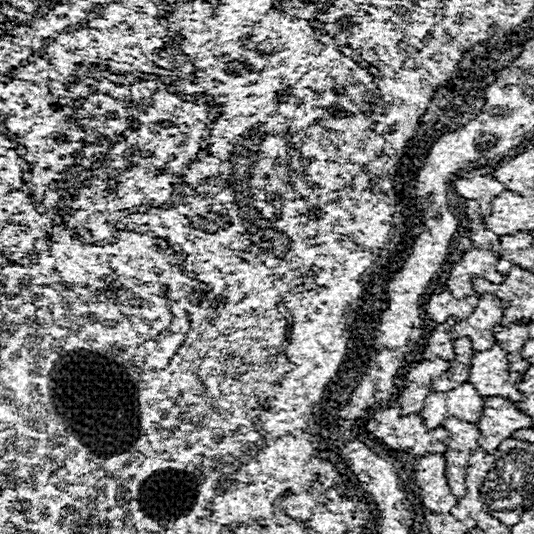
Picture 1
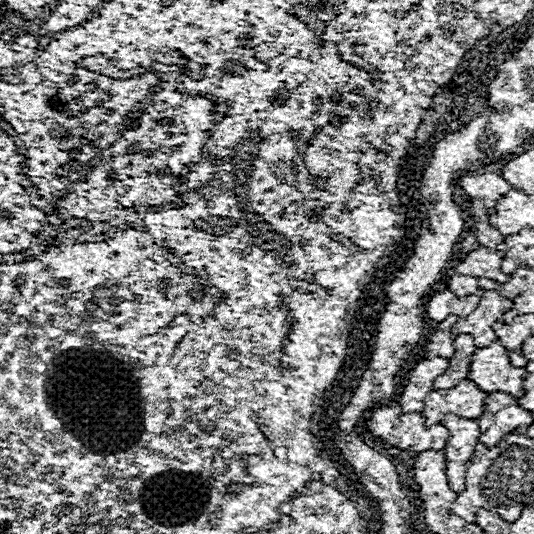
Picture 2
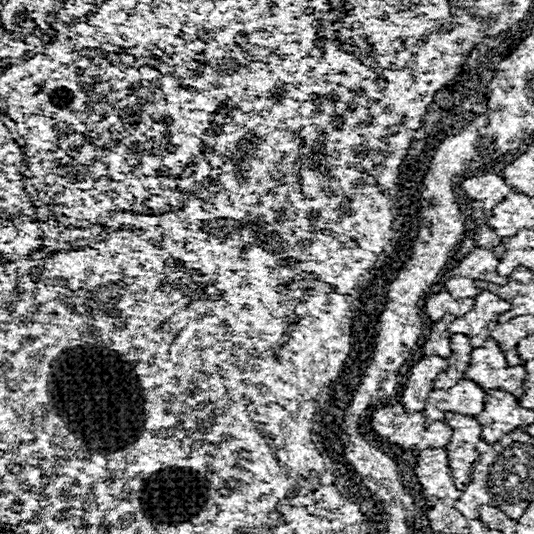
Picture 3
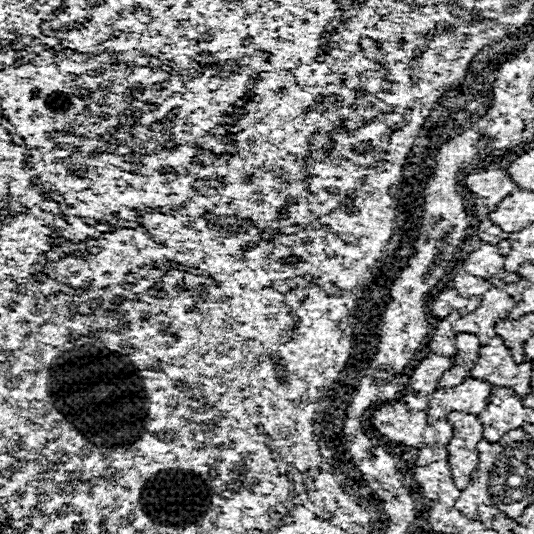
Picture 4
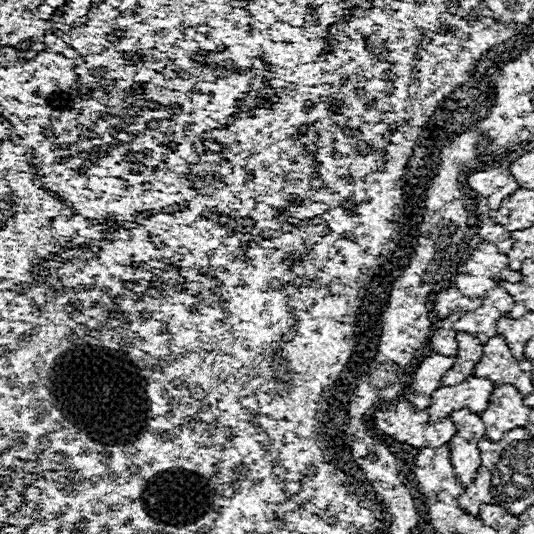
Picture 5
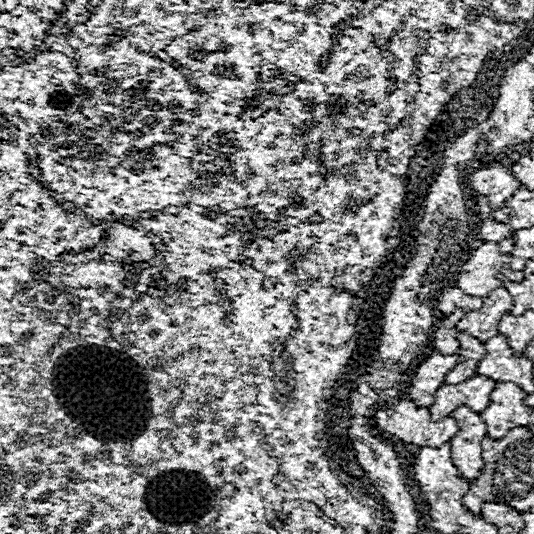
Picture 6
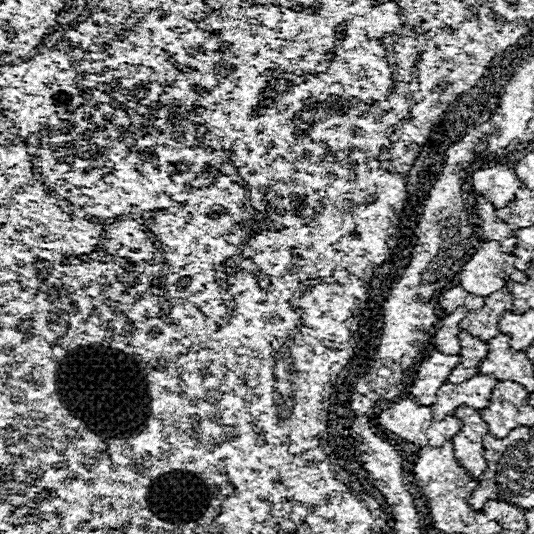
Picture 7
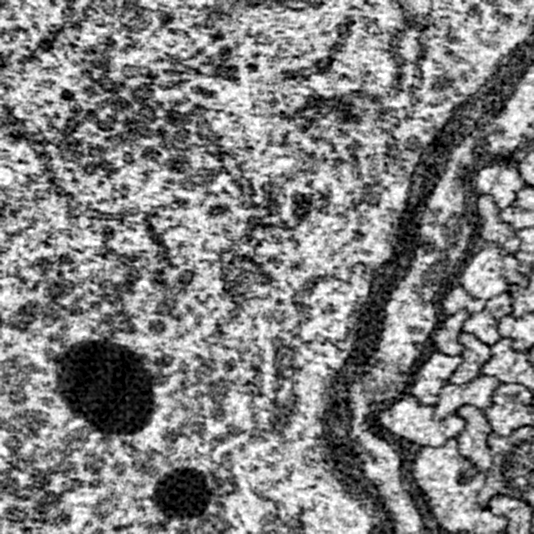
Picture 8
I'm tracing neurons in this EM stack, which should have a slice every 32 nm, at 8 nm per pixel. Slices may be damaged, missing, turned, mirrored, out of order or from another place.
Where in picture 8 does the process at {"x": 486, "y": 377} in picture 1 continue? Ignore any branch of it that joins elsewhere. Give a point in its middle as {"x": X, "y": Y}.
{"x": 509, "y": 368}

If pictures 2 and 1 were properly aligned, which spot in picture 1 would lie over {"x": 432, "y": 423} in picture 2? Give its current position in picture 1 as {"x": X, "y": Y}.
{"x": 434, "y": 424}

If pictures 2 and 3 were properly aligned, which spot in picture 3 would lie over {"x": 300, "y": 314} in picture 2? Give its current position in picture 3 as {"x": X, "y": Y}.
{"x": 301, "y": 311}

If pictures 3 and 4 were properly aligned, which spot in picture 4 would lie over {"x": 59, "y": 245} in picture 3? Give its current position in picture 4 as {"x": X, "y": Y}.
{"x": 63, "y": 243}

